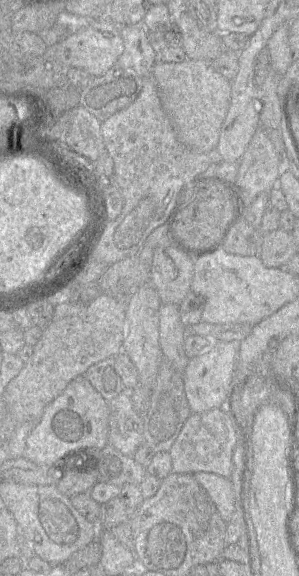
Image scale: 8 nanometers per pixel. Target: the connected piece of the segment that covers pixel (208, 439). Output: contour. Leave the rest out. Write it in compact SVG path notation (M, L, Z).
M226 407L191 413L169 450L172 472L189 474L210 472L230 479L238 433L240 430Z

